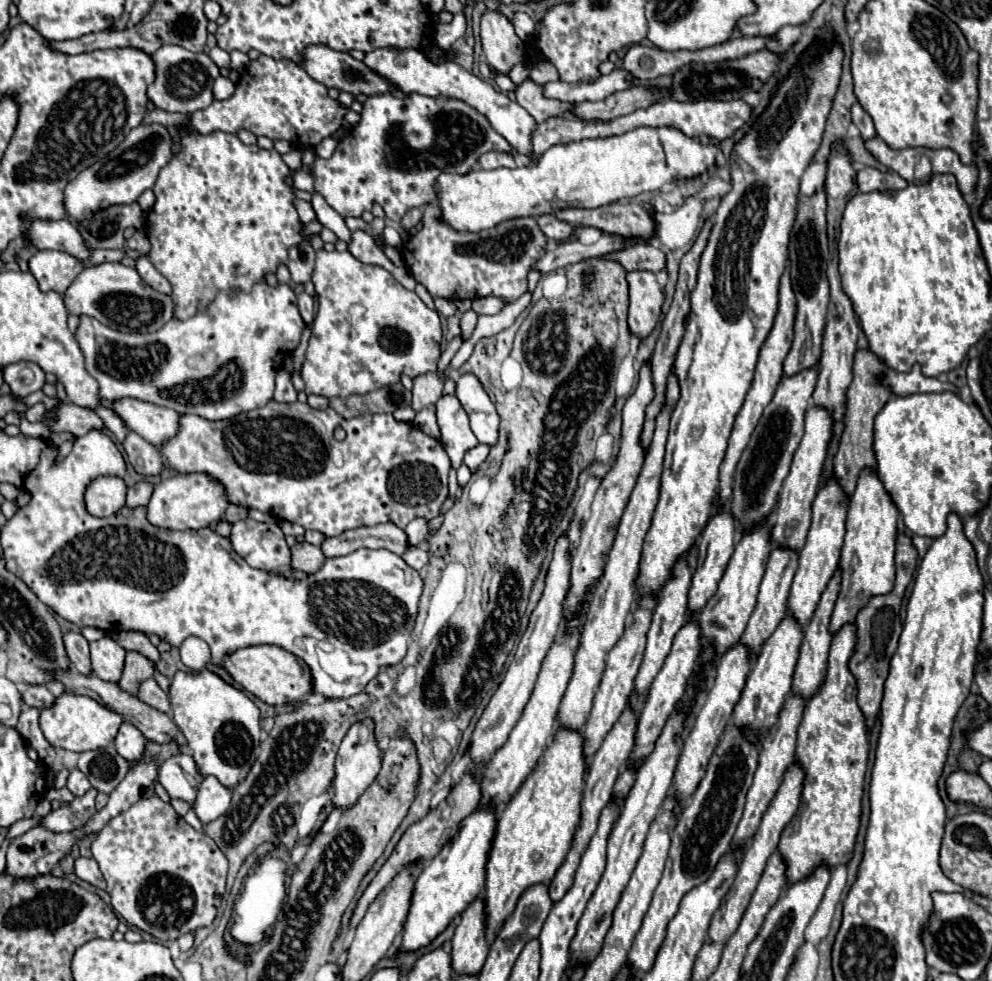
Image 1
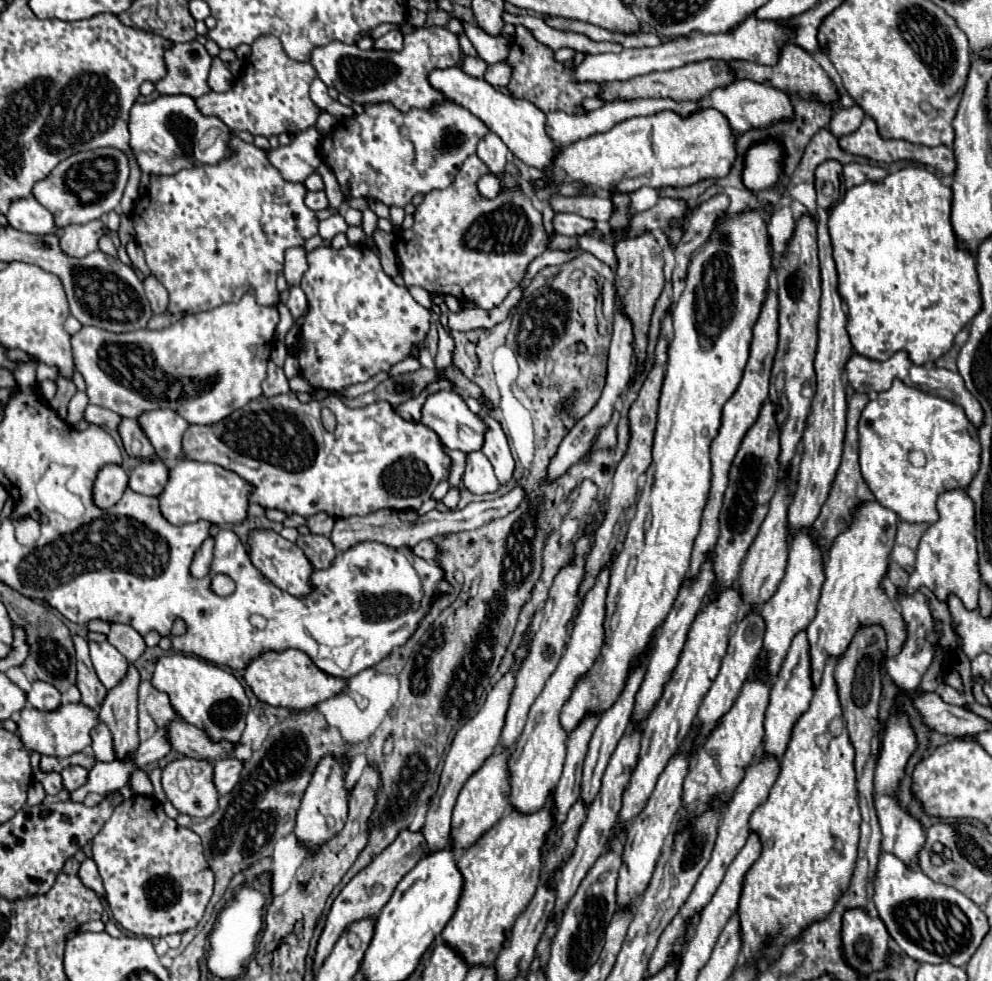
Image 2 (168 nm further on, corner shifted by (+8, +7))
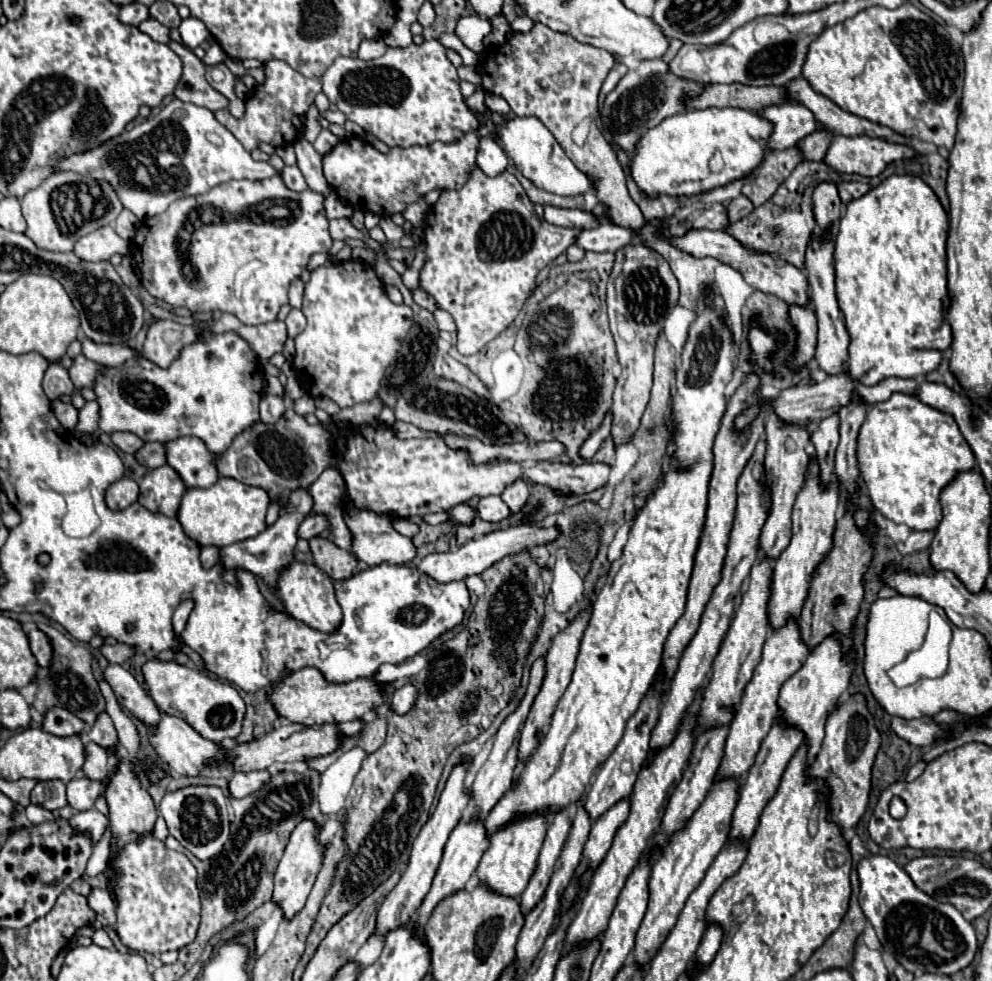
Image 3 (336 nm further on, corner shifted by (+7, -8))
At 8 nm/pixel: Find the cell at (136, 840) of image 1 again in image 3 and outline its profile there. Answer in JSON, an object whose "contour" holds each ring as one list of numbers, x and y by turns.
{"contour":[[146,834,138,836,138,840,132,840,130,844,124,844,118,852,110,852,108,868,112,870,114,878,106,876,106,884,116,896,116,932,124,946,134,952,150,952,160,956,166,950,180,950,194,942,194,936,198,934,202,902,196,884,196,868,184,852,168,850,154,834]]}

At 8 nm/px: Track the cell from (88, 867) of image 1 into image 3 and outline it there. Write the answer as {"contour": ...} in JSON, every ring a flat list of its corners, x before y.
{"contour":[[92,888,92,892,88,894,88,904,90,904,90,908,92,908,96,914,104,916,110,926,114,926,114,922,116,922,114,902,112,902,108,890,104,890,104,888]]}

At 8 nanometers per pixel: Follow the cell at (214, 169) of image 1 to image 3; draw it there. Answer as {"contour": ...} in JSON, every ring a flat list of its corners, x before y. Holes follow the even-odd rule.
{"contour":[[278,176,262,182,230,180,214,186,202,196,186,196,176,200,166,212,144,220,134,236,134,242,130,244,130,256,140,266,140,282,158,300,164,300,174,308,188,308,192,312,230,312,248,326,266,324,276,320,280,306,288,302,288,284,300,278,310,256,330,250,332,246,322,202,324,198,312,190,288,190],[184,234,188,238,188,248,182,254,180,244],[186,262,196,270,192,280,182,274,182,266]]}

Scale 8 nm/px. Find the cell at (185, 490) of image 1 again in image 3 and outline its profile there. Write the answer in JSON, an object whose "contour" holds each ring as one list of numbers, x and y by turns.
{"contour":[[218,478,210,488,188,488,182,496,178,520,188,538,196,540,202,546,230,546,246,538,258,536,266,524,264,516,268,510,270,498,264,490,246,486,234,478]]}

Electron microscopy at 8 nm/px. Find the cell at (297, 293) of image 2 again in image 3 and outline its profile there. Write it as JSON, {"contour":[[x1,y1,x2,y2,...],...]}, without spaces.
{"contour":[[292,308,290,314,288,314,288,318,286,318,286,326,288,326,288,336,290,338,294,338,296,334,300,334,304,330,304,326,306,326,306,316,302,314,302,310]]}

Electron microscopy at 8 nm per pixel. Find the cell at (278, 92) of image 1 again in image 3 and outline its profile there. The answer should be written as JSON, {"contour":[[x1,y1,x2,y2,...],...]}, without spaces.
{"contour":[[268,60,262,64,262,70,266,80,254,88,250,98,246,98,246,110,242,118,234,118,228,110,214,112,216,120,226,126,248,152,258,148,262,142,272,144,274,148,294,144,302,136,304,118,314,102,314,96,322,92,322,86,316,78,302,76,282,60]]}

